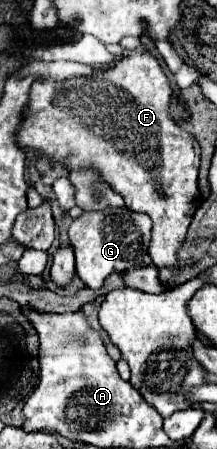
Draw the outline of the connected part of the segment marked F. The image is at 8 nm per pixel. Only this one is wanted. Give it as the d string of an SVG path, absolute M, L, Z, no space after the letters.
M148 51L130 53L136 57L122 57L112 67L104 71L94 71L88 77L68 77L62 81L42 79L34 81L30 91L30 113L18 131L18 145L44 151L52 161L62 167L98 167L102 179L106 179L114 191L122 193L126 207L132 211L142 211L152 217L152 243L150 257L158 269L180 269L177 251L182 245L194 211L200 203L198 191L198 167L200 167L200 147L198 141L178 127L168 115L168 103L172 87L164 75L156 57Z

